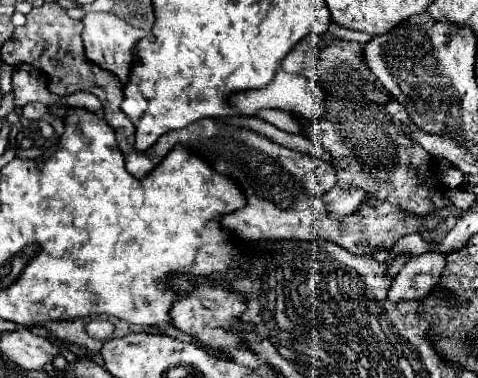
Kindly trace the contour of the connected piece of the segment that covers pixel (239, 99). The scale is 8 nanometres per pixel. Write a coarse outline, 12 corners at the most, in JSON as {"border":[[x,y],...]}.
{"border":[[276,73],[268,87],[232,95],[242,115],[282,109],[320,119],[324,89]]}

